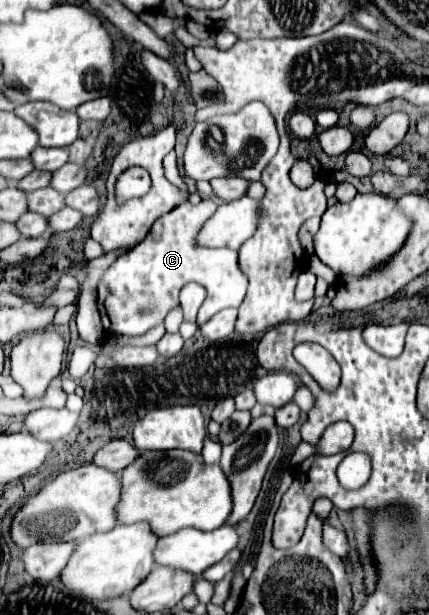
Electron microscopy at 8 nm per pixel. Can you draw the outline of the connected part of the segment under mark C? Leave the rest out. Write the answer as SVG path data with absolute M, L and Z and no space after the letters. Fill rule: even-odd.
M211 199L197 203L187 201L179 205L153 223L141 245L119 255L107 267L101 281L97 283L97 307L105 331L118 335L143 335L151 327L163 323L167 313L179 305L179 291L189 281L203 285L207 291L197 323L205 323L221 309L241 305L247 291L247 277L237 265L237 251L201 249L193 239L203 221L209 219L215 209L217 203Z

